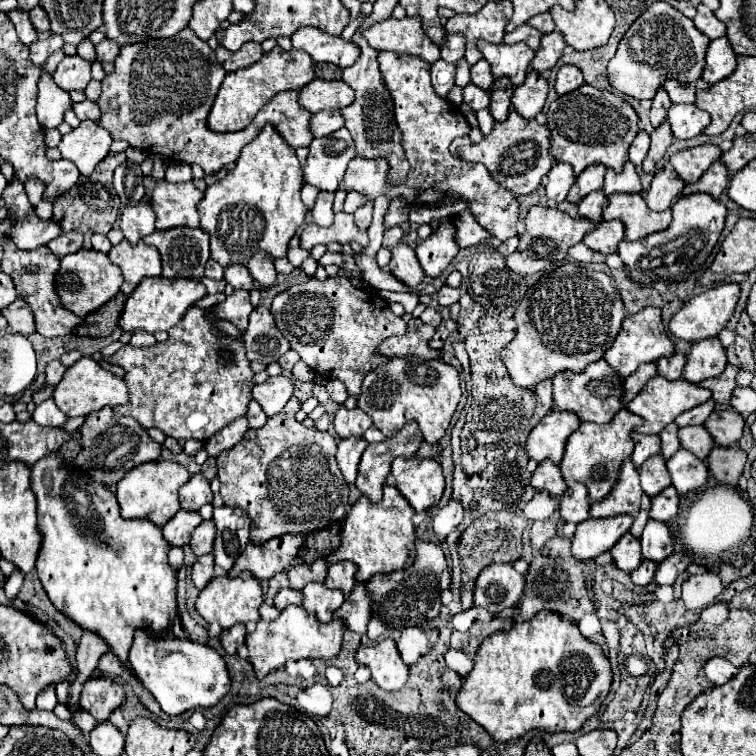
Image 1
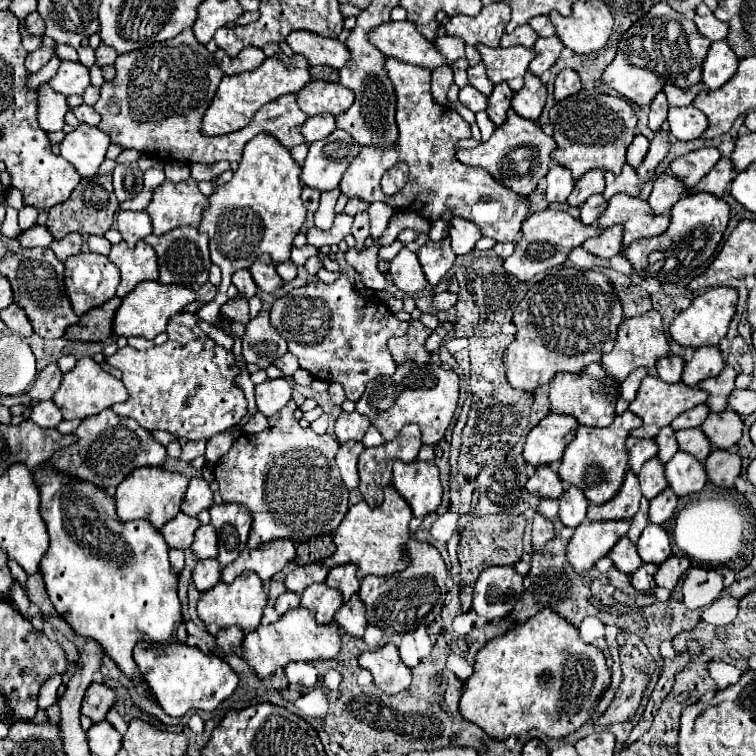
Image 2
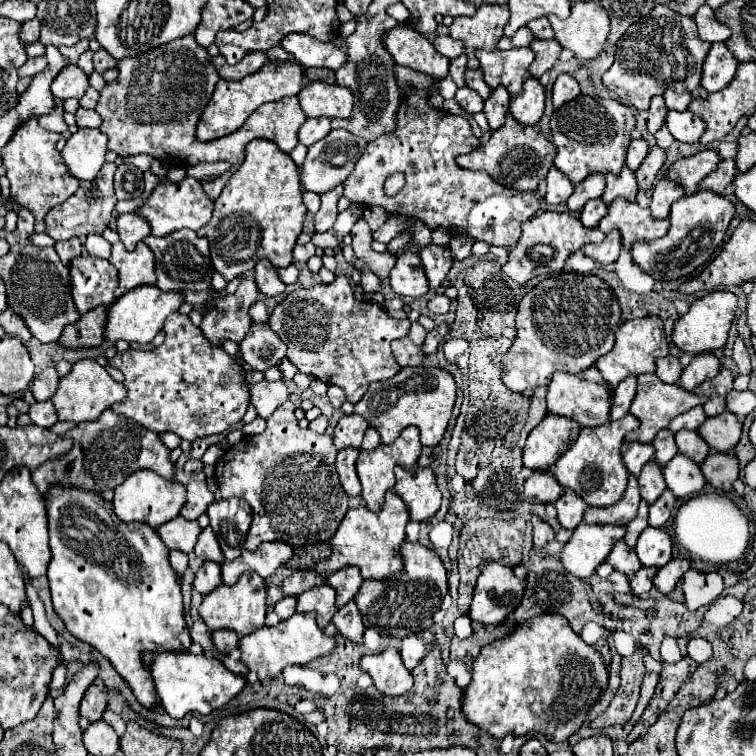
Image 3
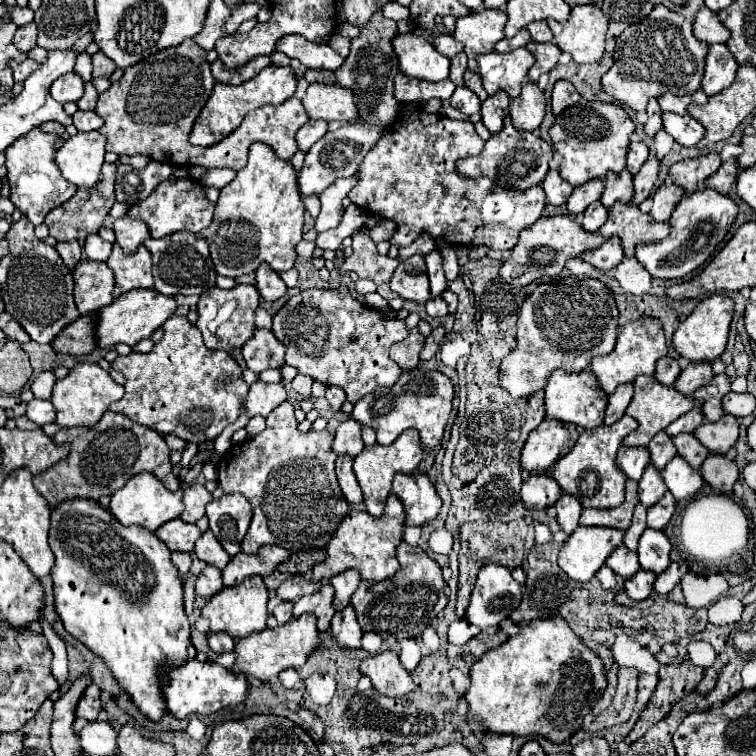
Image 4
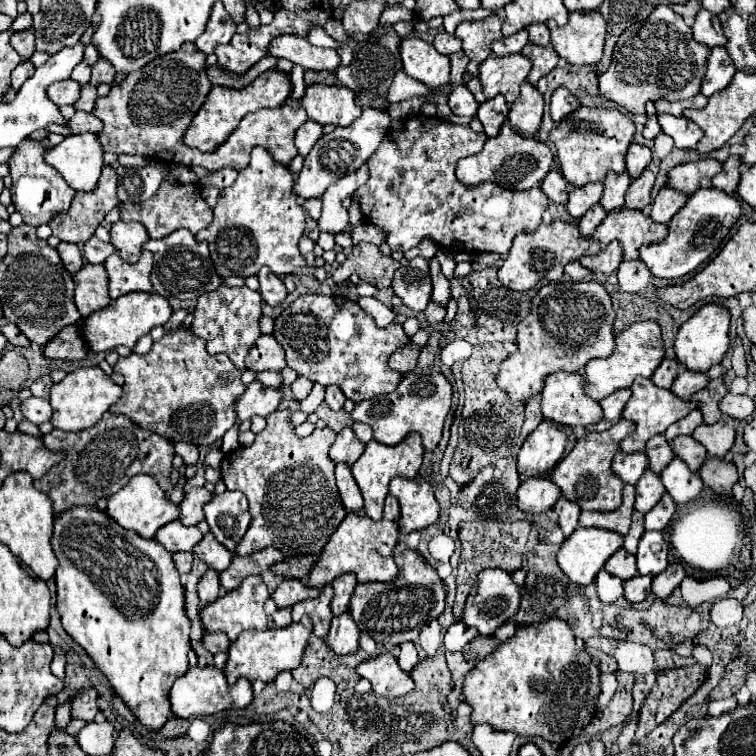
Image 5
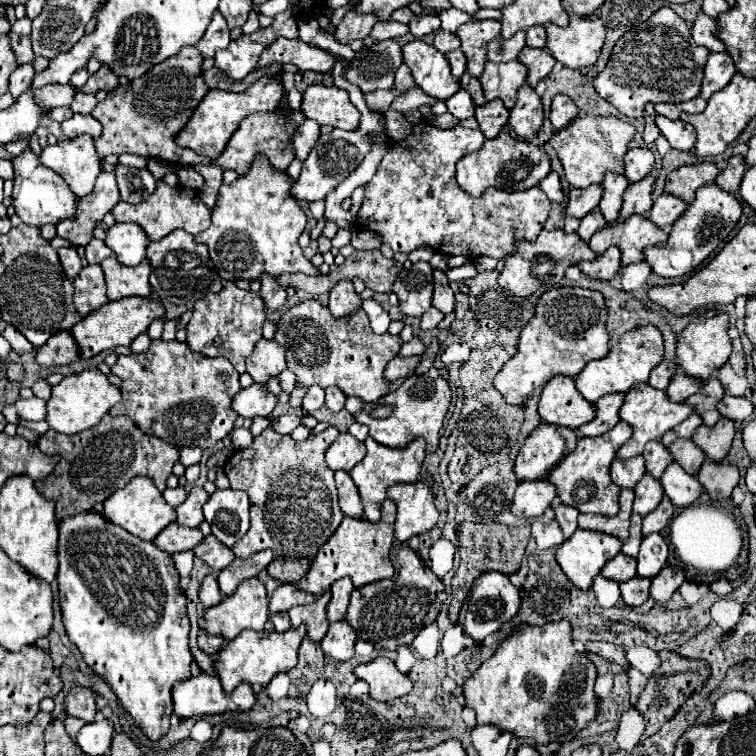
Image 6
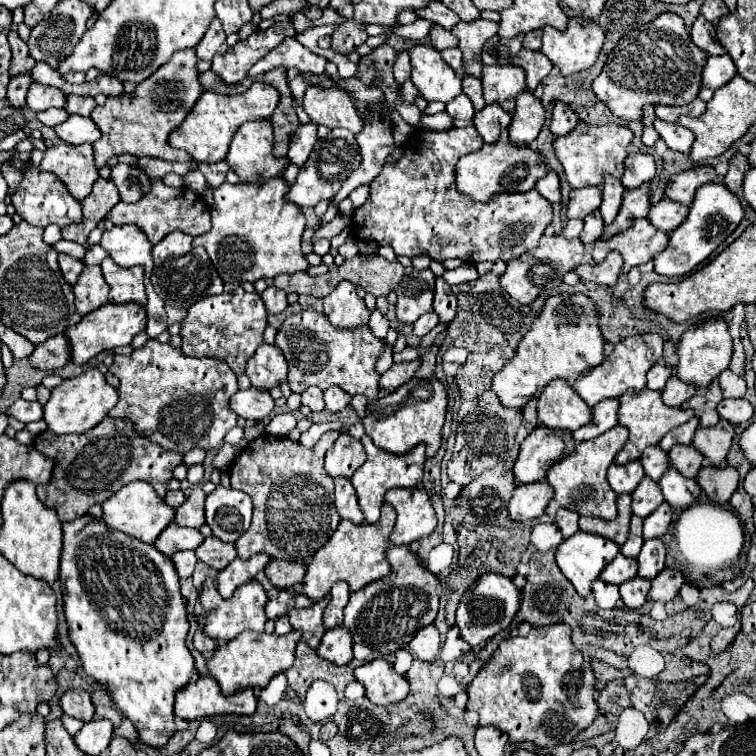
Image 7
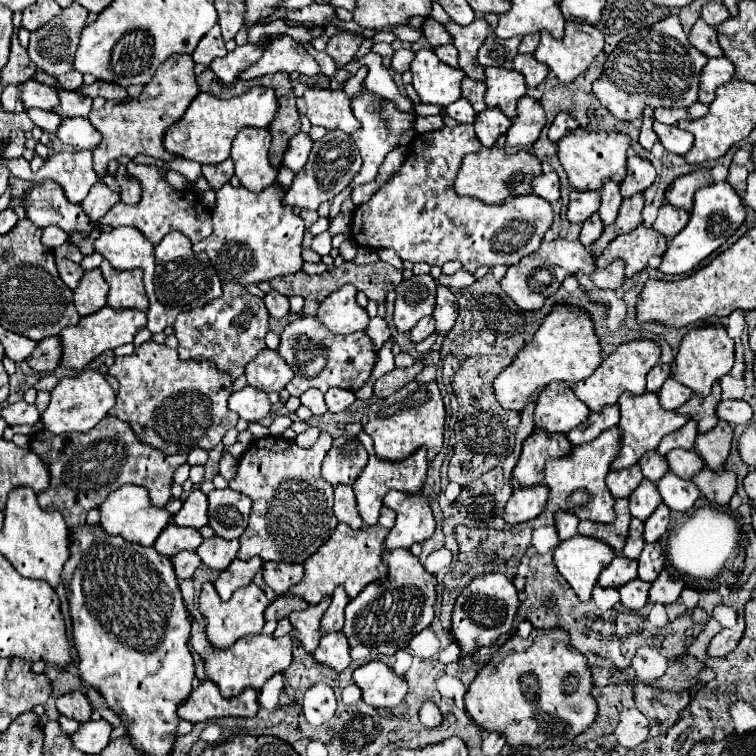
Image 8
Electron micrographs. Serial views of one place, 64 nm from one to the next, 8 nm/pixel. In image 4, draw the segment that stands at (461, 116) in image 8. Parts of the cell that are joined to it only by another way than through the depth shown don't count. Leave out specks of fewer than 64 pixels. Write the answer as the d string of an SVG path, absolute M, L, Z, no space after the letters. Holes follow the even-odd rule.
M466 86L456 88L454 94L452 94L452 98L450 98L450 102L452 102L454 108L458 108L458 110L460 110L462 114L466 114L466 116L472 116L472 114L480 112L480 106L482 106L480 98L476 98L474 92L468 90Z

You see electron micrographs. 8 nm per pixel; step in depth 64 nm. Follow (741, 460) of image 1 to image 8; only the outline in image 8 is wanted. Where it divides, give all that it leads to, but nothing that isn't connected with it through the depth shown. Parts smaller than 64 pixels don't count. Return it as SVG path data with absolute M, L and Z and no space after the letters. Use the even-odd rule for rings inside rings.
M704 466L692 482L710 502L716 502L718 506L728 504L730 496L736 492L736 474L730 470L710 470Z

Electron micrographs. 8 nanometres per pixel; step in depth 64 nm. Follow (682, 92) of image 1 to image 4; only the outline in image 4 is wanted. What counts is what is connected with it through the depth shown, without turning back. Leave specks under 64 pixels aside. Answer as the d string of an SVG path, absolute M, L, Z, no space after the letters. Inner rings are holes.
M666 92L664 96L658 98L660 102L660 108L666 112L676 112L676 114L686 114L686 106L692 102L692 94L686 94L686 96L674 96L670 92Z

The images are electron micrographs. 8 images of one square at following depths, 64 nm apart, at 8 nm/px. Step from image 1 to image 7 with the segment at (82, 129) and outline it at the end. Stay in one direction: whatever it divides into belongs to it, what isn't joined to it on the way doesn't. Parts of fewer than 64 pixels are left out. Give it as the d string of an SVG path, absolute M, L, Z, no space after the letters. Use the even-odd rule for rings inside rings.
M60 142L46 148L40 168L56 174L76 200L84 200L84 196L92 192L92 184L98 180L94 150L88 142L78 146Z

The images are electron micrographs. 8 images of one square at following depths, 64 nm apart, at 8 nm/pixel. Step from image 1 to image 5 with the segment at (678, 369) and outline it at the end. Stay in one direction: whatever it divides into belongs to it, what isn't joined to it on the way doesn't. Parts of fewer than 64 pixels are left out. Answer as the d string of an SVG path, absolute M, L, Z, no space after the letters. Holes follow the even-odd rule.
M664 358L662 362L660 362L660 366L656 368L656 372L652 374L652 382L656 384L656 386L660 386L660 388L670 388L672 386L672 382L676 380L676 376L678 376L678 362L676 360L668 360L668 358Z

